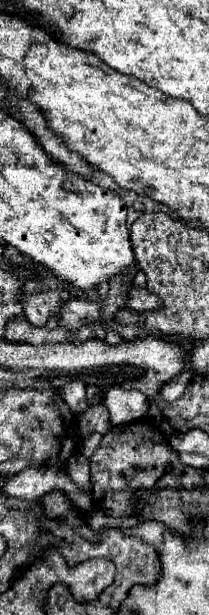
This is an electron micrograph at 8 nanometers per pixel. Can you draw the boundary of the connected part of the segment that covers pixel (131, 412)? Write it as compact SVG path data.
M108 388L104 394L104 404L110 412L110 422L114 426L126 424L142 418L148 412L148 398L136 390Z

